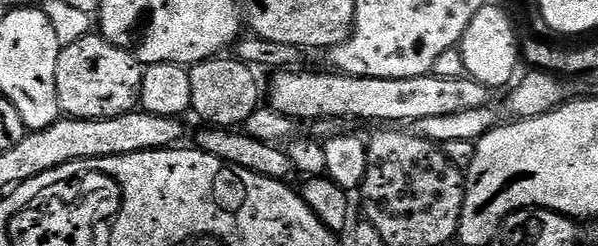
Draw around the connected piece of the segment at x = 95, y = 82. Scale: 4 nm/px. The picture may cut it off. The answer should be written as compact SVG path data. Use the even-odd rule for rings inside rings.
M100 35L68 42L59 55L59 67L55 67L62 114L69 119L102 121L134 112L141 99L142 72L141 62Z

